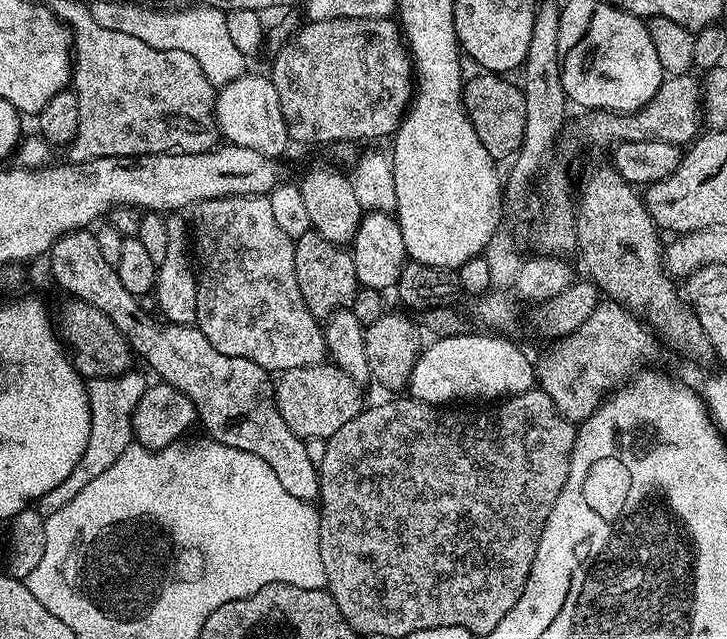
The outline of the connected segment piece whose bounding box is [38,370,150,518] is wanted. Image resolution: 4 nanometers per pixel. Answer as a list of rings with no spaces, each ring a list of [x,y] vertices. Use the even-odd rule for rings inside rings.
[[[129,370],[120,376],[107,376],[87,381],[88,401],[90,402],[90,438],[86,442],[86,450],[78,464],[74,466],[70,476],[58,486],[54,486],[50,494],[46,494],[38,501],[41,517],[46,518],[50,514],[58,514],[58,510],[62,510],[66,502],[71,502],[89,482],[94,482],[98,474],[103,474],[109,466],[114,466],[122,450],[126,450],[128,445],[133,443],[132,415],[142,394],[150,386],[150,380],[136,371]]]

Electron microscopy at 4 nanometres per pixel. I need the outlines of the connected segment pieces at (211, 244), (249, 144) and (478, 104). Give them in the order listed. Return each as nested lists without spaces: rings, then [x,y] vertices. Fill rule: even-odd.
[[[227,196],[226,198],[204,200],[195,205],[194,211],[191,213],[191,215],[193,214],[192,220],[190,216],[190,236],[194,241],[194,260],[198,265],[195,327],[200,328],[202,334],[206,334],[206,338],[210,341],[210,346],[214,346],[214,350],[222,350],[222,354],[230,354],[234,358],[246,358],[250,362],[262,366],[270,374],[279,374],[302,366],[321,363],[325,359],[328,347],[324,341],[321,321],[317,320],[314,314],[310,314],[310,310],[302,298],[302,290],[298,290],[298,278],[294,274],[294,241],[287,237],[285,231],[278,226],[268,199],[268,196]]]
[[[245,74],[234,82],[223,85],[216,94],[214,119],[219,135],[229,144],[256,150],[258,154],[273,158],[280,158],[290,147],[282,102],[278,102],[278,90],[274,90],[268,76]]]
[[[500,74],[469,75],[464,81],[464,111],[474,126],[474,134],[478,134],[478,142],[486,146],[486,150],[497,162],[507,161],[515,157],[522,146],[522,138],[526,130],[526,98],[523,87],[519,83],[511,84],[511,79]]]

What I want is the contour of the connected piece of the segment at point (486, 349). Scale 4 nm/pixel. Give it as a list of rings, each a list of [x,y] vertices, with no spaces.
[[[465,334],[433,339],[433,344],[429,348],[427,345],[418,362],[414,362],[414,370],[406,385],[407,395],[423,404],[452,406],[455,400],[496,402],[519,392],[529,392],[537,383],[533,361],[528,361],[527,354],[518,345],[499,340],[496,337],[499,335],[488,335],[492,336]]]

